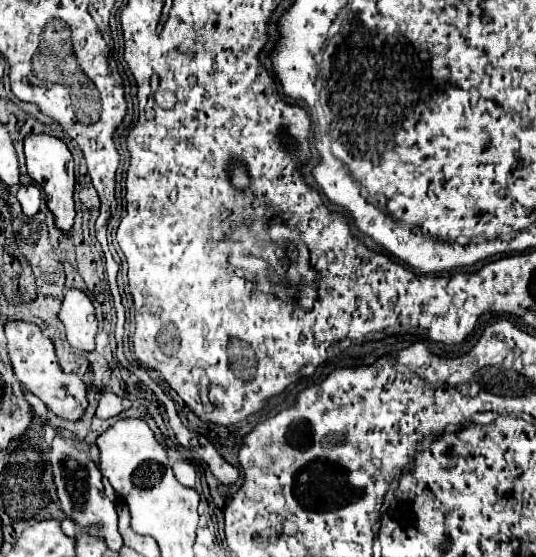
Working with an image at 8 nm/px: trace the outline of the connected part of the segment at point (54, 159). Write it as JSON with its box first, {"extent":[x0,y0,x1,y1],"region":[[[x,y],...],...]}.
{"extent":[24,135,74,233],"region":[[[28,135],[24,139],[24,155],[26,155],[26,167],[28,167],[28,175],[32,177],[34,183],[38,183],[46,195],[46,205],[50,209],[50,213],[54,215],[54,225],[62,231],[62,233],[70,233],[72,223],[74,223],[74,199],[72,199],[72,191],[74,191],[74,161],[72,155],[68,151],[68,147],[50,135]]]}

